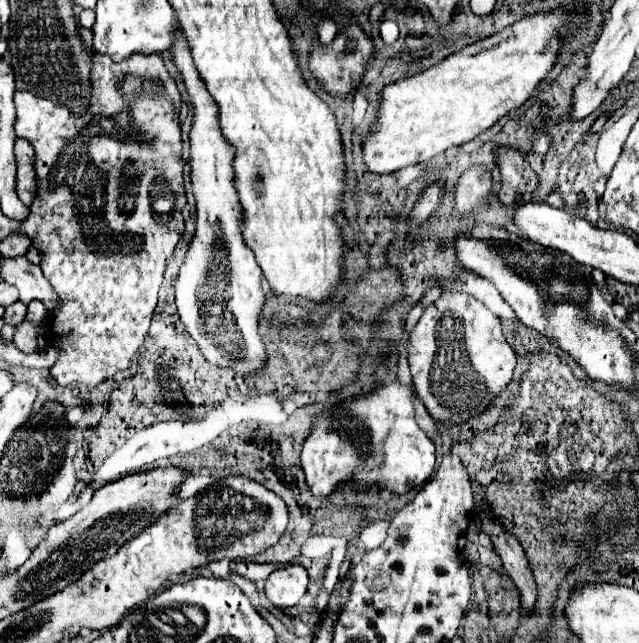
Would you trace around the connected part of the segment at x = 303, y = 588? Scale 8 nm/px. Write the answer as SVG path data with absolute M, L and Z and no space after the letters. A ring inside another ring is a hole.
M299 564L279 568L265 580L267 598L279 608L297 606L307 592L307 570Z

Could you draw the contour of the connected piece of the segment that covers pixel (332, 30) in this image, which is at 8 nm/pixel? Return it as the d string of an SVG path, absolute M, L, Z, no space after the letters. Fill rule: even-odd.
M331 19L321 22L317 28L319 42L323 45L329 45L337 34L337 26Z

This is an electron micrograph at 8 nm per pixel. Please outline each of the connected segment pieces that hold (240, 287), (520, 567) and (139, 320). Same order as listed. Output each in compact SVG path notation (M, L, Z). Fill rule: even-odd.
M181 32L175 34L171 54L173 62L183 74L187 92L195 106L195 118L189 136L189 164L193 194L197 200L197 230L175 284L175 304L187 332L197 342L207 362L229 366L243 376L261 370L265 360L265 346L257 334L257 318L265 302L265 292L261 288L261 268L241 236L241 206L233 186L235 176L231 166L233 148L221 134L217 122L217 104L199 78L189 46Z
M483 520L481 530L491 536L495 550L499 552L499 556L503 560L503 568L505 568L507 576L517 584L517 588L521 592L521 606L533 608L537 588L535 588L533 574L529 570L529 564L527 564L521 544L509 532L505 532L499 524L495 524L493 520Z
M93 54L93 96L91 96L91 112L87 118L73 118L67 108L55 106L47 98L37 98L33 94L15 94L15 108L17 108L17 118L15 118L15 136L25 138L31 142L35 150L35 172L39 178L37 184L37 194L43 194L43 206L33 204L31 206L31 216L29 216L29 232L27 236L33 238L35 248L43 250L43 260L41 260L41 270L45 278L51 282L55 288L57 296L61 298L63 306L53 310L47 320L47 342L51 346L63 348L57 364L51 368L53 378L61 384L77 384L77 386L97 386L99 382L113 378L117 372L123 372L131 366L131 358L135 352L141 348L145 342L145 336L149 332L149 324L157 306L157 292L163 280L165 272L165 262L173 254L177 242L183 238L183 206L187 204L185 198L185 188L183 188L183 160L181 160L181 128L179 128L179 108L181 108L181 94L177 90L175 80L167 72L163 64L163 56L153 54L153 56L131 56L123 60L121 64L115 64L109 56L103 54ZM75 132L77 132L77 156L75 152L67 152L75 144Z

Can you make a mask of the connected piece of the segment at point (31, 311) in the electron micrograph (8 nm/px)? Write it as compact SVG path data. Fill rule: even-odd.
M34 300L28 304L25 320L41 326L46 321L47 316L47 309L42 302Z

